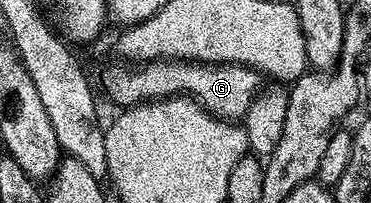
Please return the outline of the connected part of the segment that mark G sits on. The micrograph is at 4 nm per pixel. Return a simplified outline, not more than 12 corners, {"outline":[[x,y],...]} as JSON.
{"outline":[[180,59],[102,71],[118,109],[189,97],[218,119],[246,116],[259,72]]}

